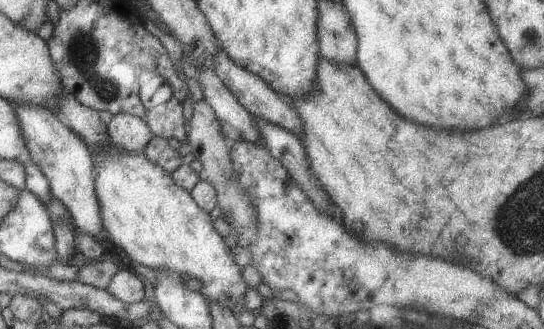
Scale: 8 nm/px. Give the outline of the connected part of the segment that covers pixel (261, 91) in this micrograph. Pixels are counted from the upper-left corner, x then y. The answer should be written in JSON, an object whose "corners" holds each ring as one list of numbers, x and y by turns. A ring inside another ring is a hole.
{"corners":[[217,45,217,51,215,51,215,59,213,59,213,70,212,70,219,80,225,85,225,88,239,101,239,104,246,110,249,114,254,117,261,117,263,121,269,121,273,125,279,125,283,127,285,131,293,133,295,136,299,135,301,131,301,121,299,121,299,115,293,113,293,107,289,105,289,99,285,95,279,95,265,83,249,73,247,69,243,67,238,67,225,55,225,51,221,49,220,45]]}

